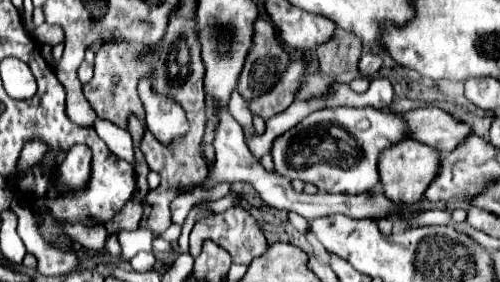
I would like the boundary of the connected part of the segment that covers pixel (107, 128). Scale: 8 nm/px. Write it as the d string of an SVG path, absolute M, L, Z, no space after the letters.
M97 119L95 121L95 131L105 139L107 147L121 159L129 161L131 165L135 165L135 153L133 153L133 141L127 129L117 127L115 123L107 121L107 119Z

